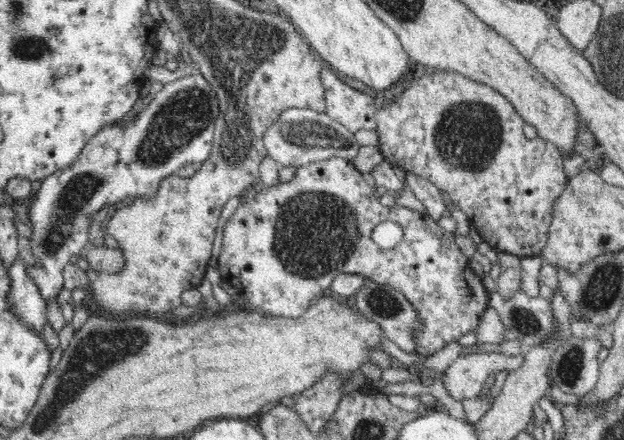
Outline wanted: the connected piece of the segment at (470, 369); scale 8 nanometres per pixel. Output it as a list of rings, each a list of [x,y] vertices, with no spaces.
[[[500,352],[472,353],[462,355],[450,365],[442,377],[444,387],[455,400],[462,401],[477,397],[486,381],[498,372],[518,370],[524,359],[522,355],[507,357]]]

